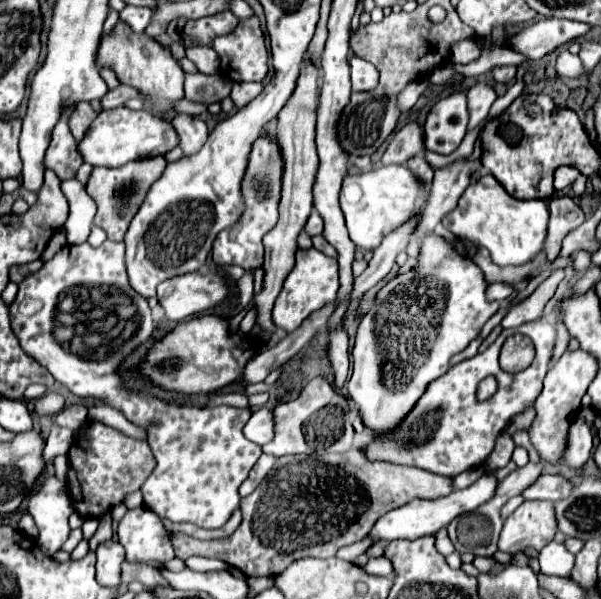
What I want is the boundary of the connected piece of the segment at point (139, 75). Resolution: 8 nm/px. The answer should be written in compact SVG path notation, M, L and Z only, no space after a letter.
M118 21L108 35L102 35L96 53L96 67L114 71L120 83L132 85L140 93L150 97L150 109L156 115L166 109L172 109L172 103L184 97L182 89L184 71L178 65L178 61L172 57L170 49L160 45L154 37L146 33L134 33L130 25L126 25L124 21Z

